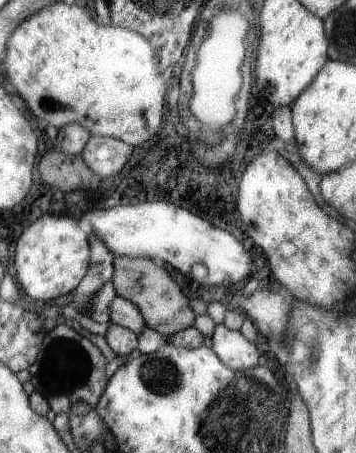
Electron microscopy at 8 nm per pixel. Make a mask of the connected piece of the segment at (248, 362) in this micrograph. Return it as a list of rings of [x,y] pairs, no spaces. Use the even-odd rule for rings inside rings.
[[[217,324],[212,335],[212,350],[232,369],[251,369],[259,363],[259,349],[241,331]]]

